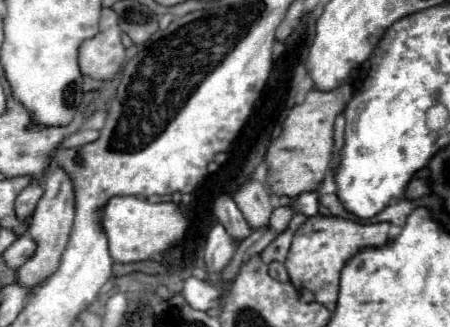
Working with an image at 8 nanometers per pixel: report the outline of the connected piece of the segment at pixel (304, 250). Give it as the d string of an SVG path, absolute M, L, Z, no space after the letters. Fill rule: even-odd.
M313 216L309 218L293 236L285 268L289 272L289 278L297 290L307 288L315 294L315 300L327 310L335 310L337 306L337 292L339 292L339 274L343 266L363 248L369 246L385 246L387 244L387 222L377 222L377 224L359 224L335 216Z

